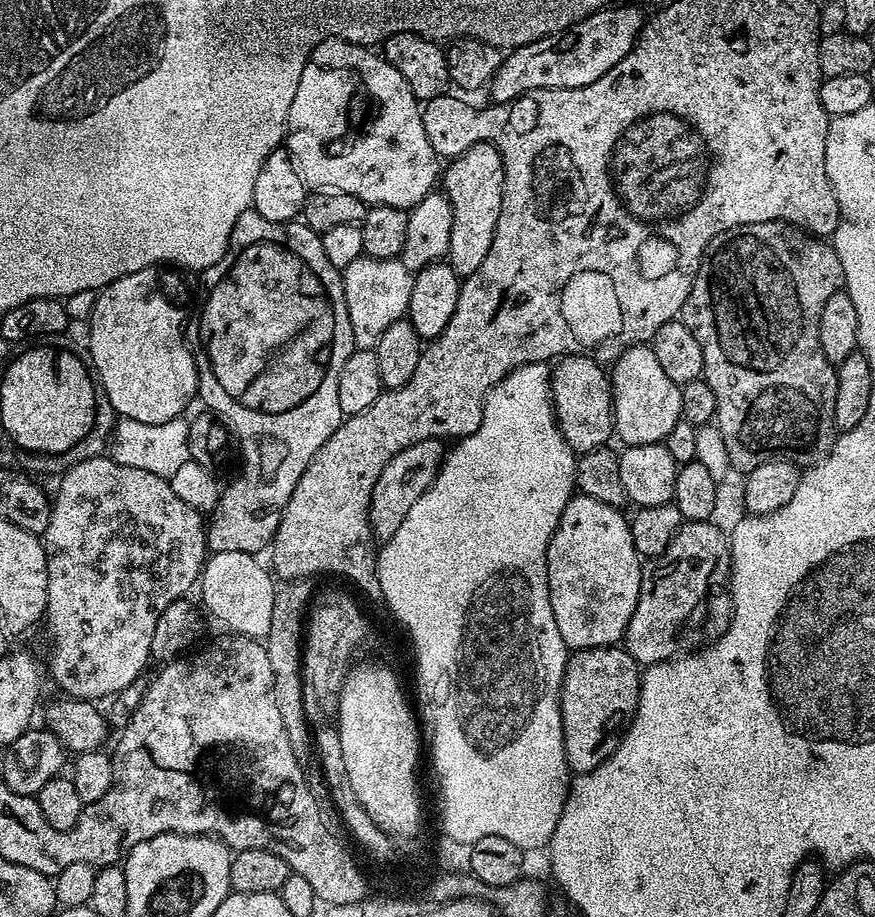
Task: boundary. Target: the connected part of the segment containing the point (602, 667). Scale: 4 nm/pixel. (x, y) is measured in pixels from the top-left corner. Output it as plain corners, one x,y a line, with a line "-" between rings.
623,646
573,651
560,687
564,757
573,773
592,772
614,754
640,701
641,665

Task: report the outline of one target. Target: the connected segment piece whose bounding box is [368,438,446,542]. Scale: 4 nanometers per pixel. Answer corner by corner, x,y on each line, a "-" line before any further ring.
440,438
414,442
398,450
398,454
394,454
394,458
390,458
386,466
382,466
382,474
378,474
378,482
374,482
368,507
368,520
372,524
372,535
377,541
386,542
394,538
394,533
398,526
402,526
406,514
410,514
410,506
414,506
414,502
418,502
424,491
436,481
446,455
444,444
445,441

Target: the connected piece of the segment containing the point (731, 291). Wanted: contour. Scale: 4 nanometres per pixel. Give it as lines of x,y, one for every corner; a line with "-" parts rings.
783,220
770,222
754,222
746,226
738,226
718,234
708,243
704,252
704,260
692,284
690,294
684,303
682,319
684,325
691,330
694,338
698,338
698,346
702,346
702,362
704,374
702,379
714,390
716,399
715,425
722,434
722,442
726,442
726,454
730,454
733,469
747,474
753,472
762,462
771,460
789,460
797,466
811,466
824,456
827,456
836,442
838,429
834,422
834,398
838,394
838,378
836,368
828,361
826,354
822,354
822,346
818,338
818,322
822,322
822,310
830,294
841,291
844,284
842,262
838,262
838,254
832,249
831,243
817,238
794,224
786,224

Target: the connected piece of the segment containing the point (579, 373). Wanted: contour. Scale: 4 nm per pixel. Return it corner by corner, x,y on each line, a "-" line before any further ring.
588,354
578,356
561,356
551,365
550,383
552,386
552,409
556,412
556,425
568,447
577,454
583,454
603,448
614,436
614,421
612,419
612,381
609,373
600,369
600,364

